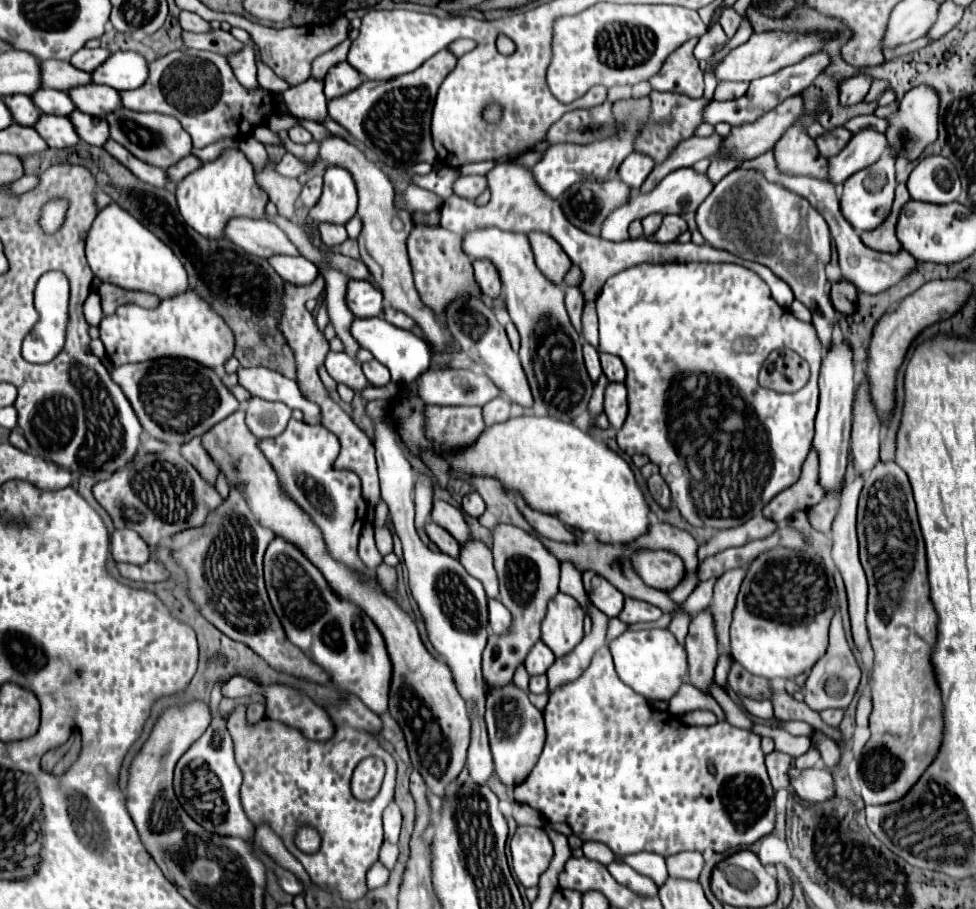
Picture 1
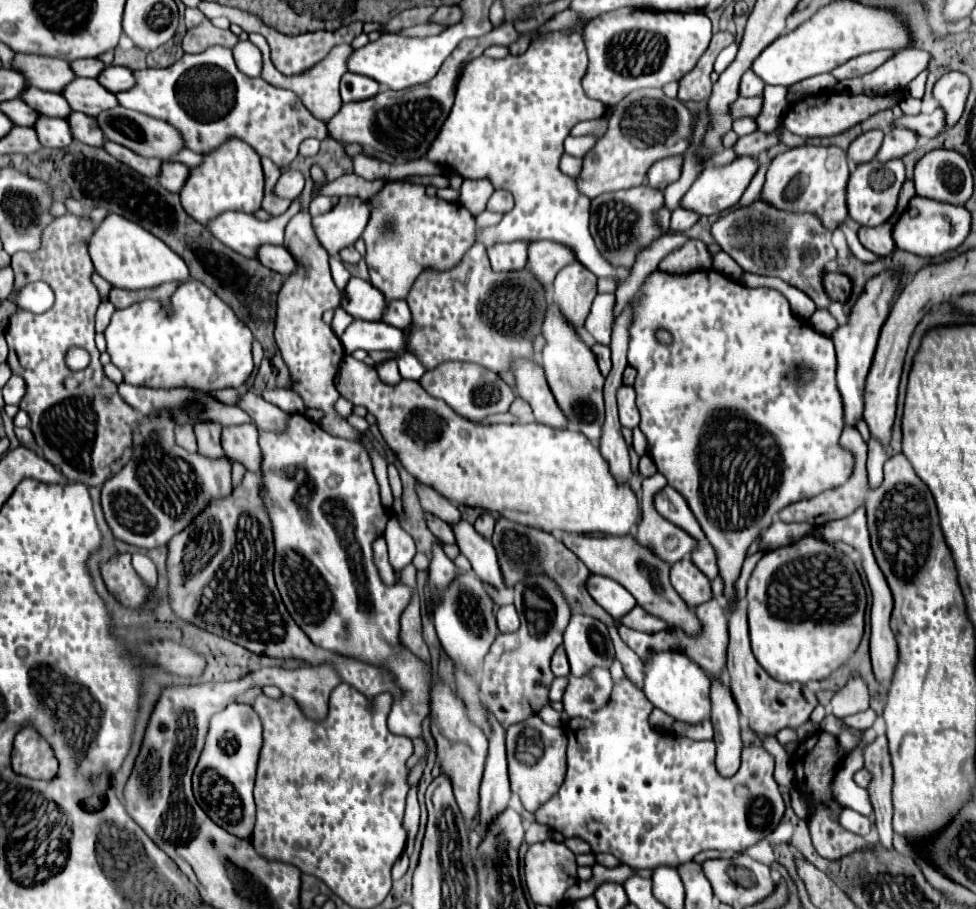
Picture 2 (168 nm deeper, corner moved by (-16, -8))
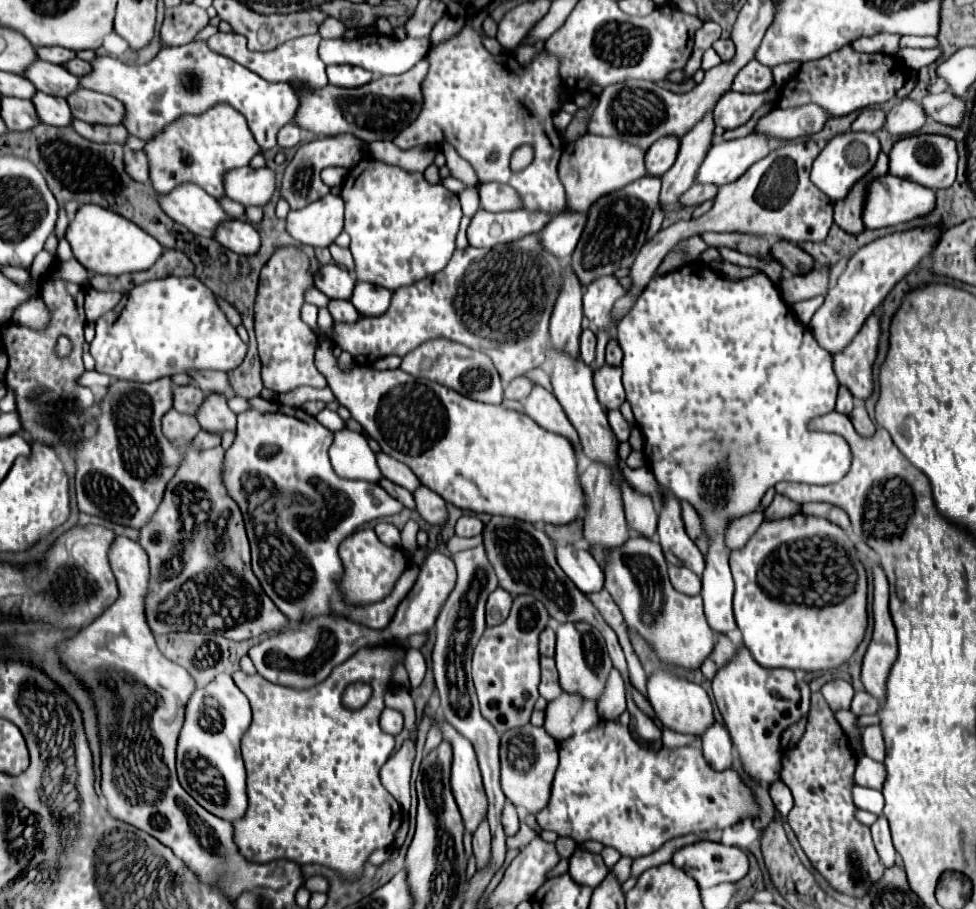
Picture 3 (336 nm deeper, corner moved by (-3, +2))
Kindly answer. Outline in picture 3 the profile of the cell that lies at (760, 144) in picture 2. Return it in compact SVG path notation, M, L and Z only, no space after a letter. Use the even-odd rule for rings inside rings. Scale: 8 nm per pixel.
M815 104L799 106L799 108L773 108L767 116L763 116L757 124L759 132L769 134L771 138L803 138L819 132L829 120L827 112Z

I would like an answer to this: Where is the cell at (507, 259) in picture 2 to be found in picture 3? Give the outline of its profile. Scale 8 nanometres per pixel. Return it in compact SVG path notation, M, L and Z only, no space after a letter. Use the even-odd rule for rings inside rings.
M479 208L467 228L467 240L477 248L493 248L495 244L519 240L531 232L539 232L553 216L547 212L487 212Z

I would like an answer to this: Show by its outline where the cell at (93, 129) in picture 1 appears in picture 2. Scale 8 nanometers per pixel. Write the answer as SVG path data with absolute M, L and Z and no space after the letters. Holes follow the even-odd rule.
M72 112L68 116L68 124L70 124L70 130L74 134L76 140L88 144L88 146L96 146L96 148L102 148L106 138L96 122L96 118L88 118L88 114L80 114L80 112Z

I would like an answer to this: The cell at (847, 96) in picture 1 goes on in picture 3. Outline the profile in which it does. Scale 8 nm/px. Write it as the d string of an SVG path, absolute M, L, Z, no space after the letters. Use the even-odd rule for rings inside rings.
M903 36L901 38L901 48L911 46L911 48L937 48L937 38L931 36Z

